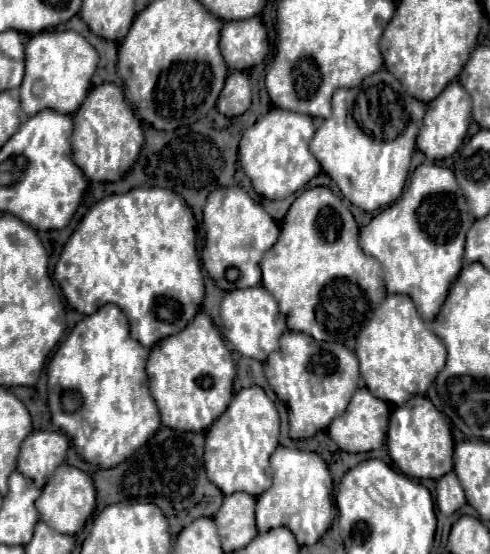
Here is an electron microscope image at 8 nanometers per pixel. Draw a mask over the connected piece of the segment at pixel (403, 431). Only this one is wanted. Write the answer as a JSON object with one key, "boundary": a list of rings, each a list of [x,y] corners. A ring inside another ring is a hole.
{"boundary":[[[414,396],[408,404],[396,408],[388,426],[388,452],[392,462],[412,478],[440,478],[452,472],[454,442],[450,426],[442,412],[426,396]]]}

